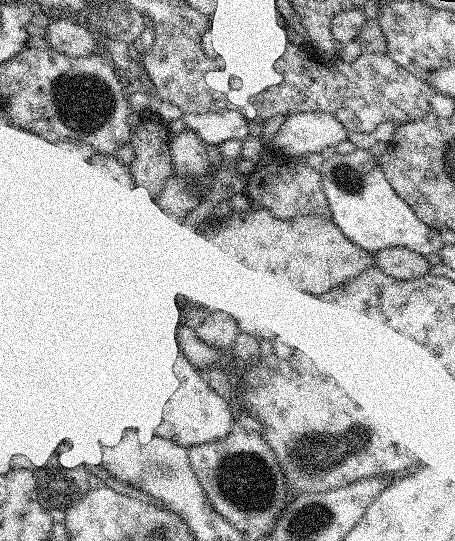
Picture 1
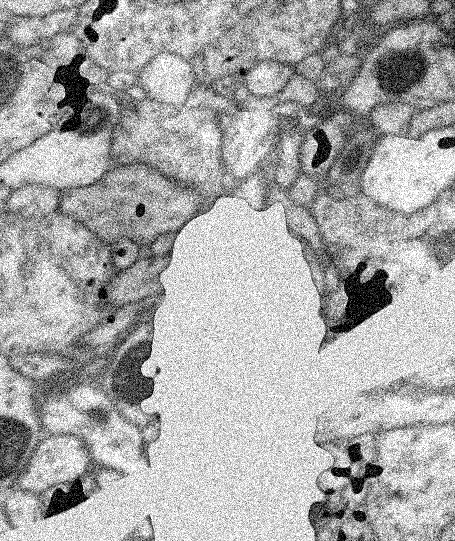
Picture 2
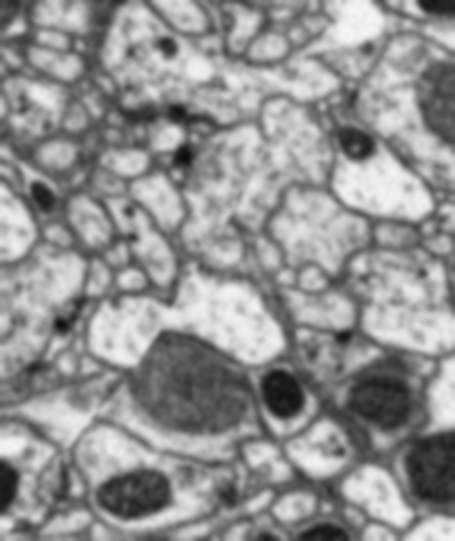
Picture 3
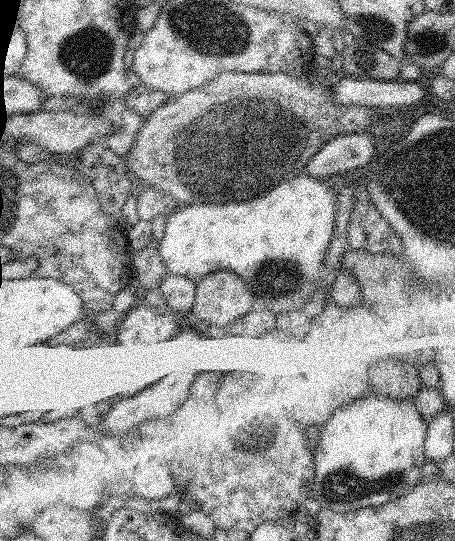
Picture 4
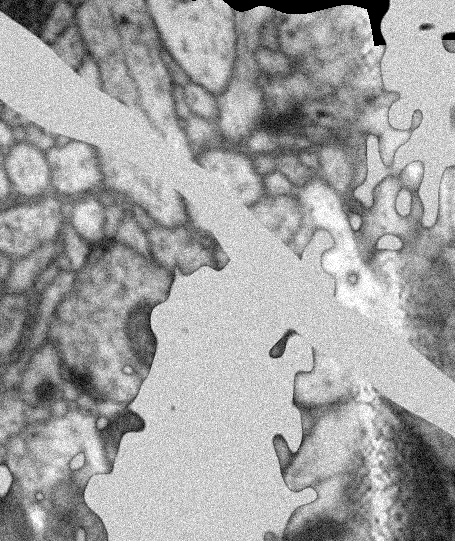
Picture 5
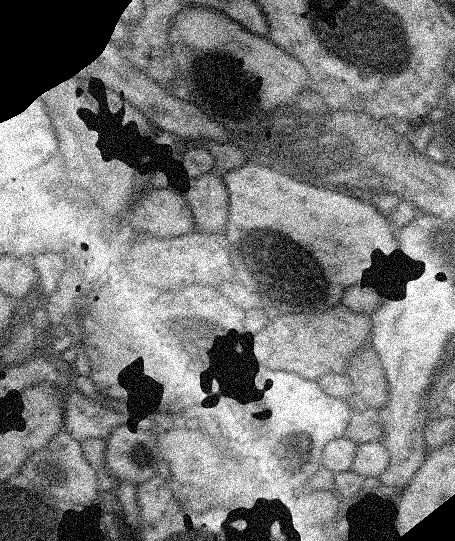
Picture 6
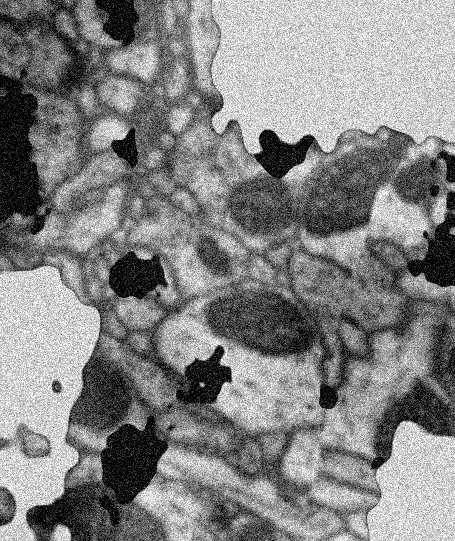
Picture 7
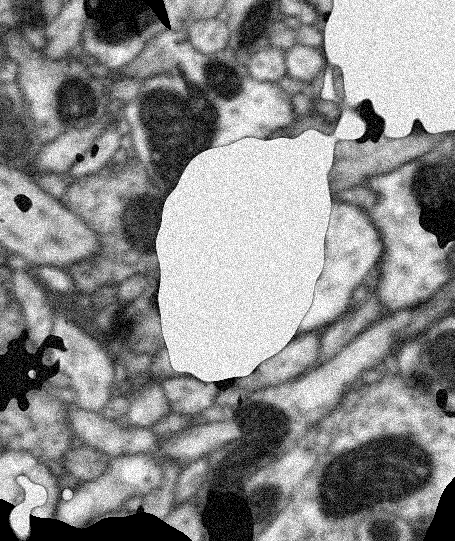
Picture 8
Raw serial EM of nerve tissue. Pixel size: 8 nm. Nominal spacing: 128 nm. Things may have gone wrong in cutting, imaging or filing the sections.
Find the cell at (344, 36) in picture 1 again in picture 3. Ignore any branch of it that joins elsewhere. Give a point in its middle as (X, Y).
(248, 22)

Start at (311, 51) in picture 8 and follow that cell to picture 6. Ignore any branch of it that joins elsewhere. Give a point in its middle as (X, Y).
(372, 458)

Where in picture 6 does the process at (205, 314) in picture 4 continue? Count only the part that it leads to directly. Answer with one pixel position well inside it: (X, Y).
(209, 197)

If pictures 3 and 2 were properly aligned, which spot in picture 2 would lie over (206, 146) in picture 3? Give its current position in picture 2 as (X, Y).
(231, 95)

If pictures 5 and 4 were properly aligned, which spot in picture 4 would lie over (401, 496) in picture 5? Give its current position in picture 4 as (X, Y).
(447, 161)

